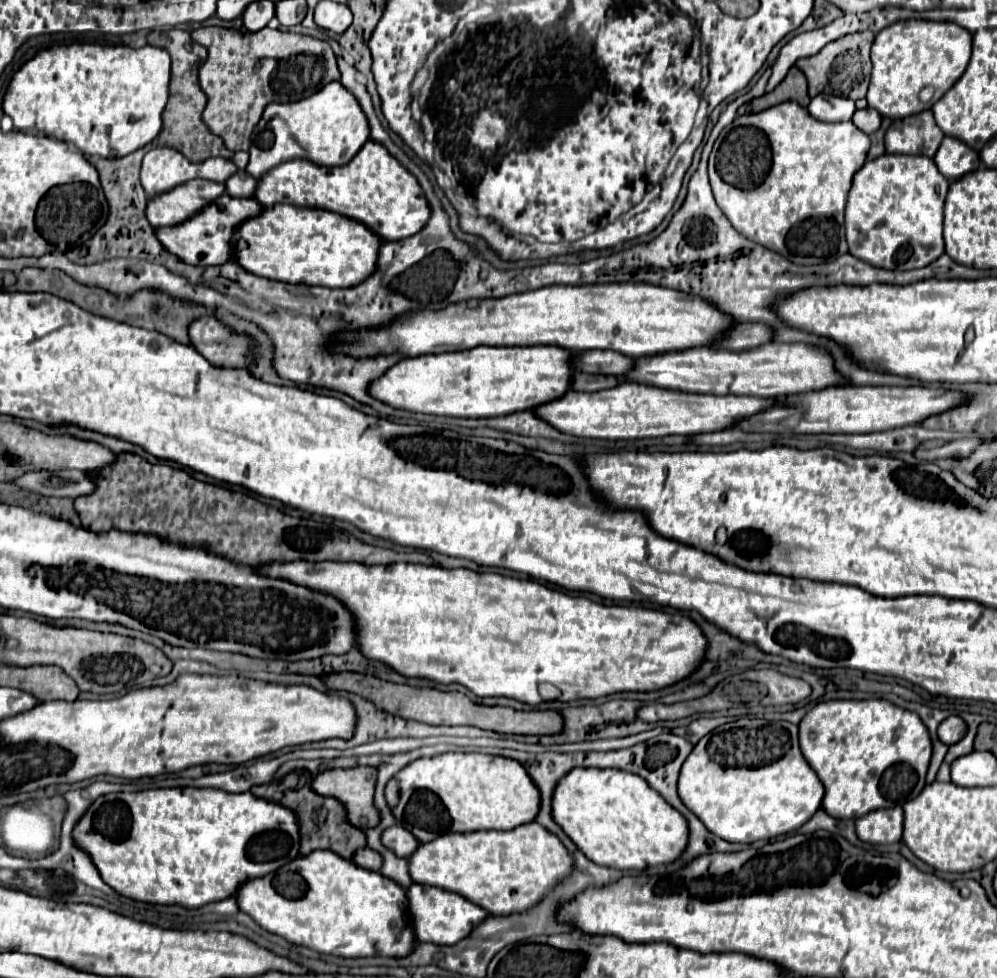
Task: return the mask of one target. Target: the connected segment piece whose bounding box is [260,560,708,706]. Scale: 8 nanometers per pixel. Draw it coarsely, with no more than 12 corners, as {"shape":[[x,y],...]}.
{"shape":[[274,564],[366,658],[540,704],[702,666],[682,614],[424,564]]}

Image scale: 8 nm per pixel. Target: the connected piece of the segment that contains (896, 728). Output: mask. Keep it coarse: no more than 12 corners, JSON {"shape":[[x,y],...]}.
{"shape":[[828,700],[800,750],[836,820],[922,792],[932,742],[886,700]]}

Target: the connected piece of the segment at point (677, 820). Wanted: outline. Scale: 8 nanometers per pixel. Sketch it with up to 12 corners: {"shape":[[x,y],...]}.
{"shape":[[574,768],[552,820],[592,862],[674,862],[688,824],[638,774]]}

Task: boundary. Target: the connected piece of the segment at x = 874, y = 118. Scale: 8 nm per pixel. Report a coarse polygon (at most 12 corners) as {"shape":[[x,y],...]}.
{"shape":[[874,108],[856,110],[852,122],[866,134],[880,128]]}

